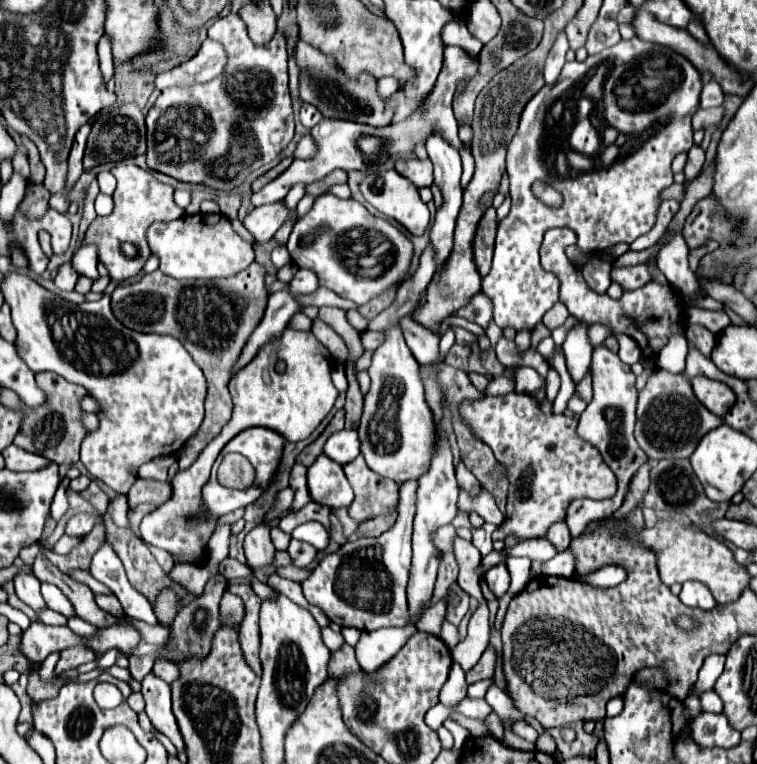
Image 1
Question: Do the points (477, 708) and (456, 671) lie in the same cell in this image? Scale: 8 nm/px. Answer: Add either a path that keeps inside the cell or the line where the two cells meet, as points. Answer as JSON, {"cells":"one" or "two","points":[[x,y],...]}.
{"cells":"two","points":[[455,709],[463,702],[463,699],[466,699],[468,696]]}

